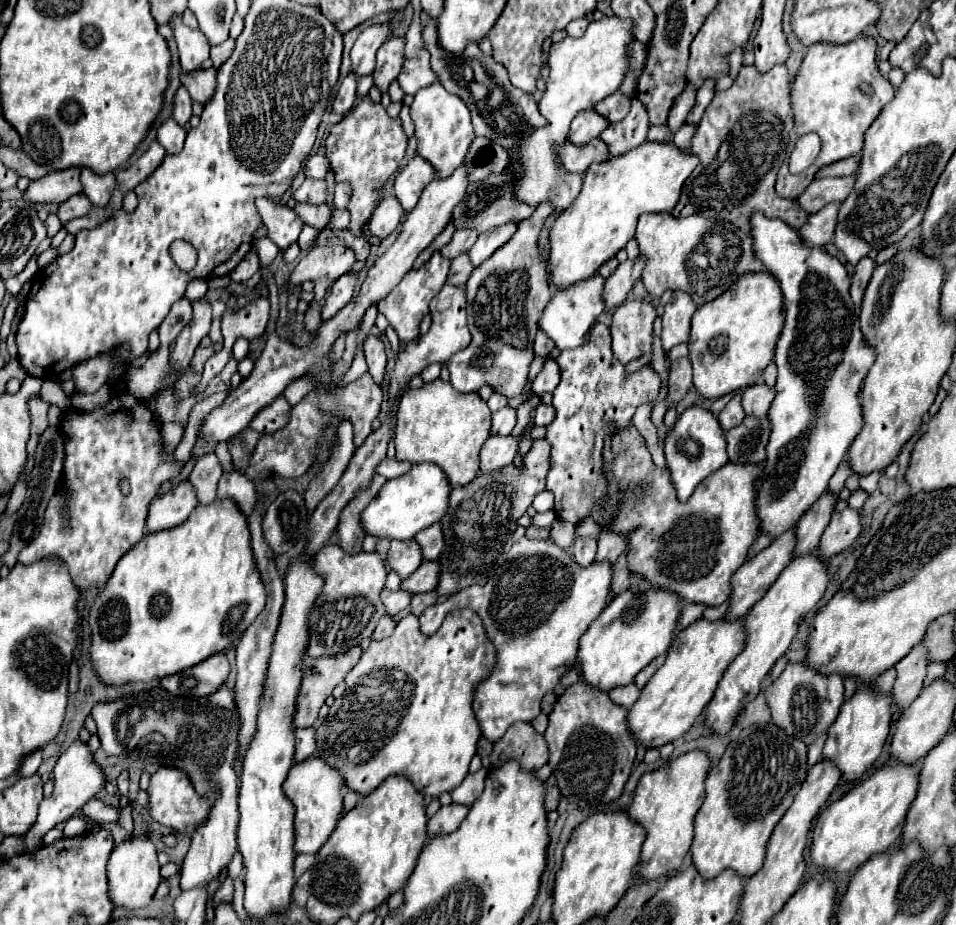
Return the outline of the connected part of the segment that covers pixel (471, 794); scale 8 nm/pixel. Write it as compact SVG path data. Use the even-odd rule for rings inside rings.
M484 768L480 772L476 772L476 774L468 774L464 778L464 782L450 792L452 794L452 800L458 802L458 804L470 806L482 794L482 790L484 790L484 778L486 778L486 770ZM458 792L462 792L462 798L458 798ZM464 796L468 796L472 800L464 800Z

